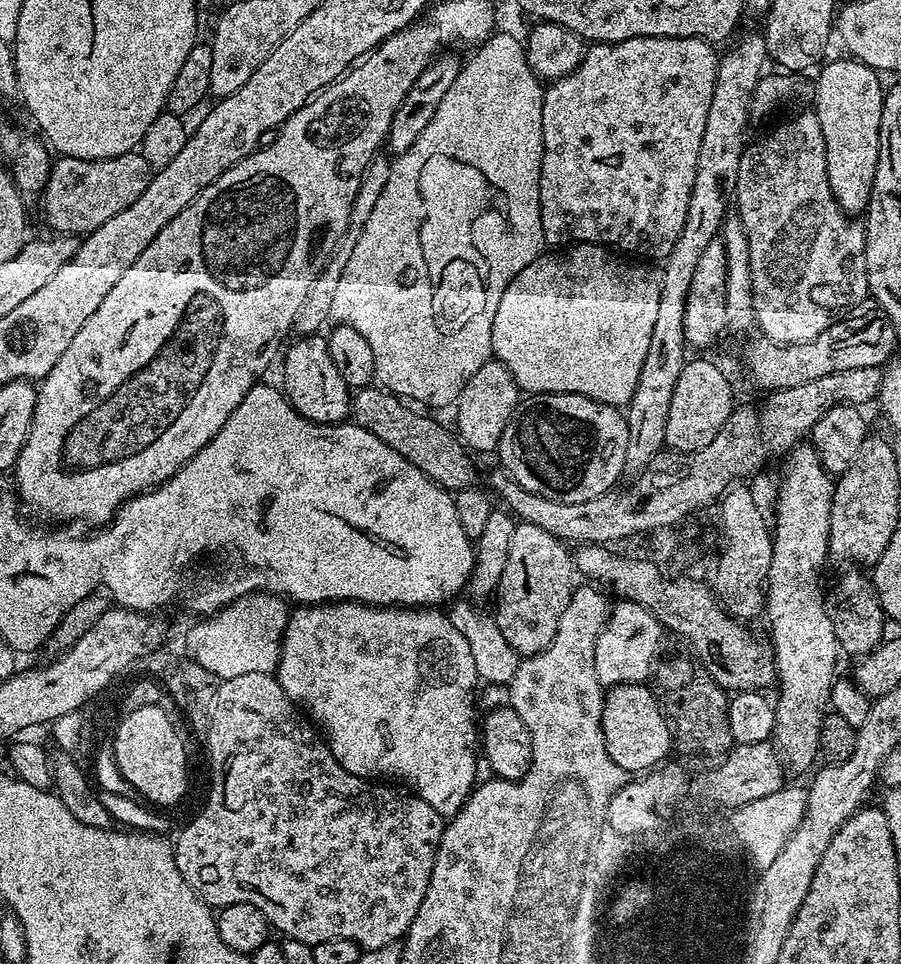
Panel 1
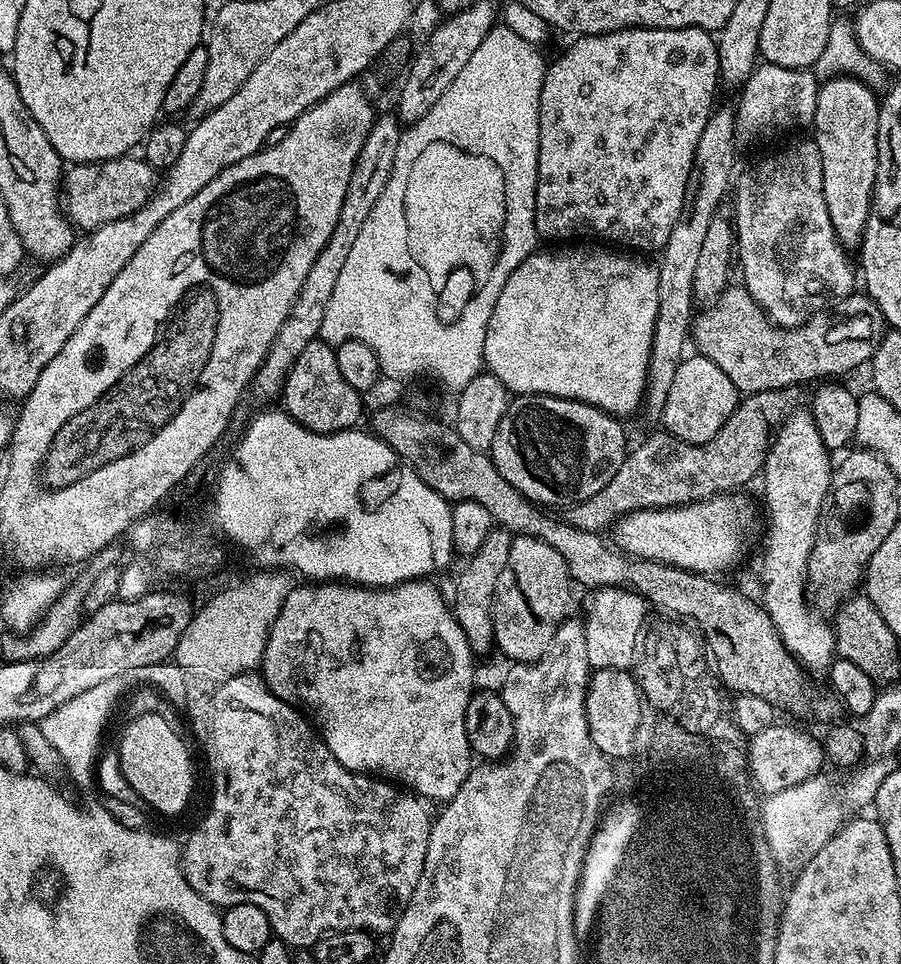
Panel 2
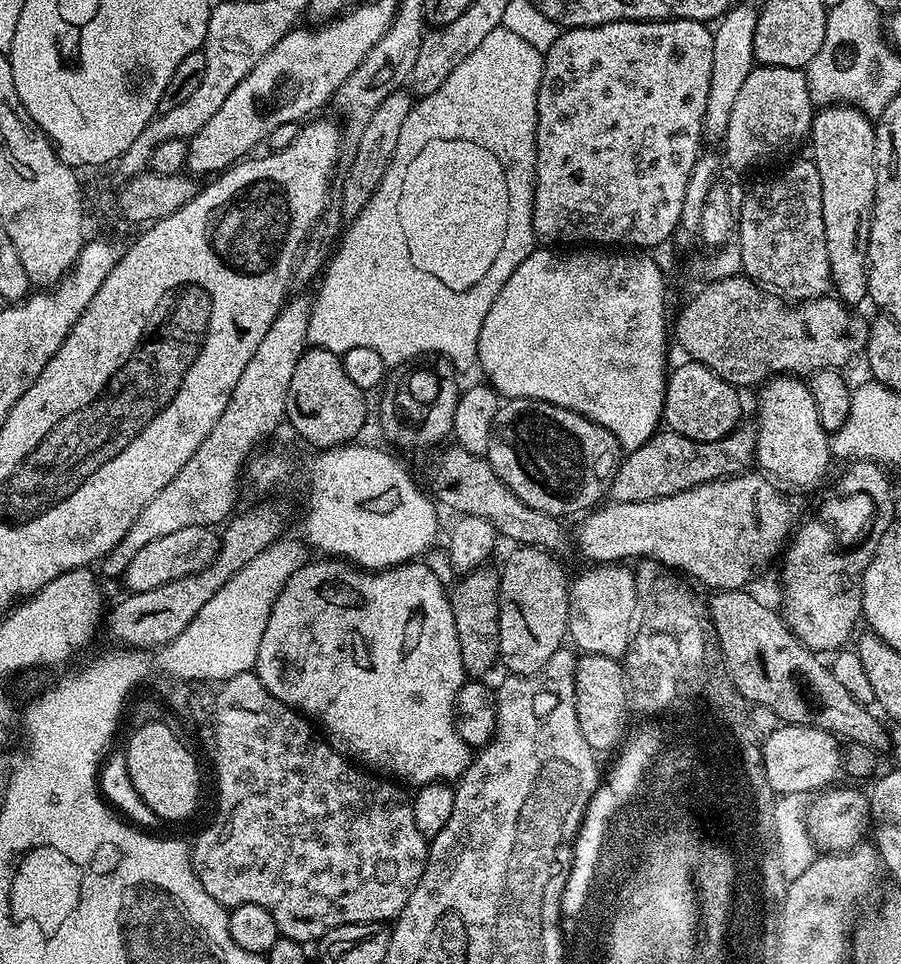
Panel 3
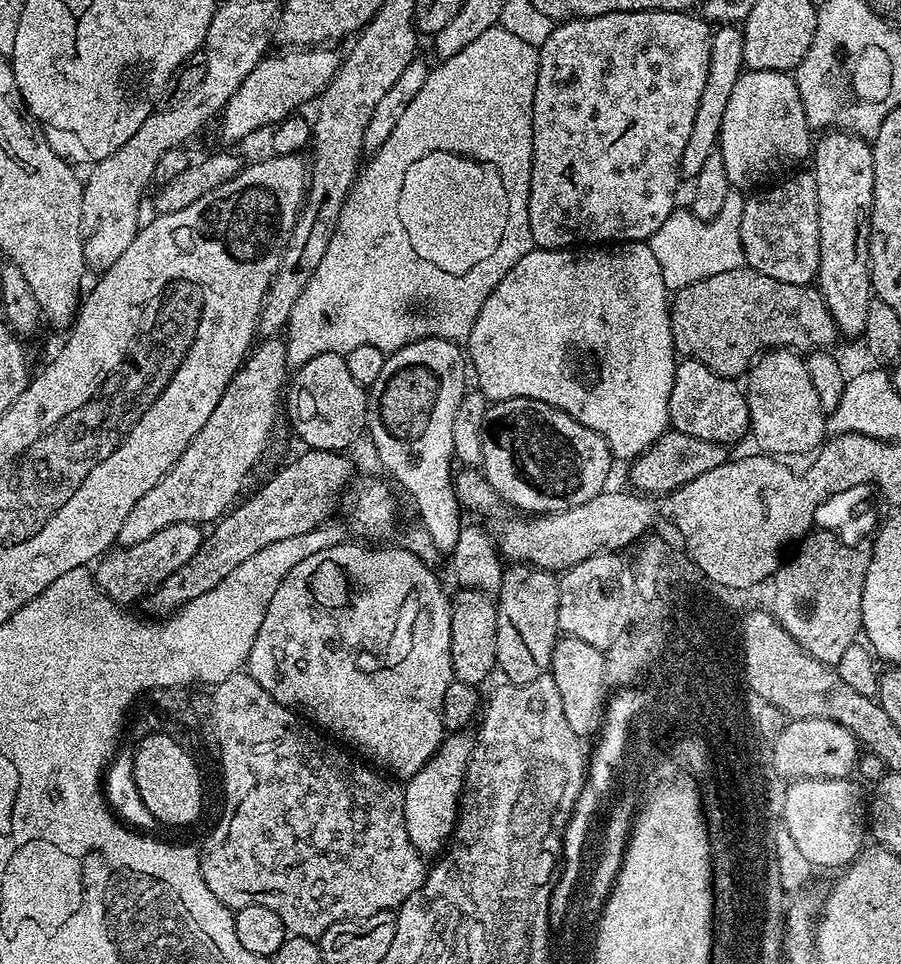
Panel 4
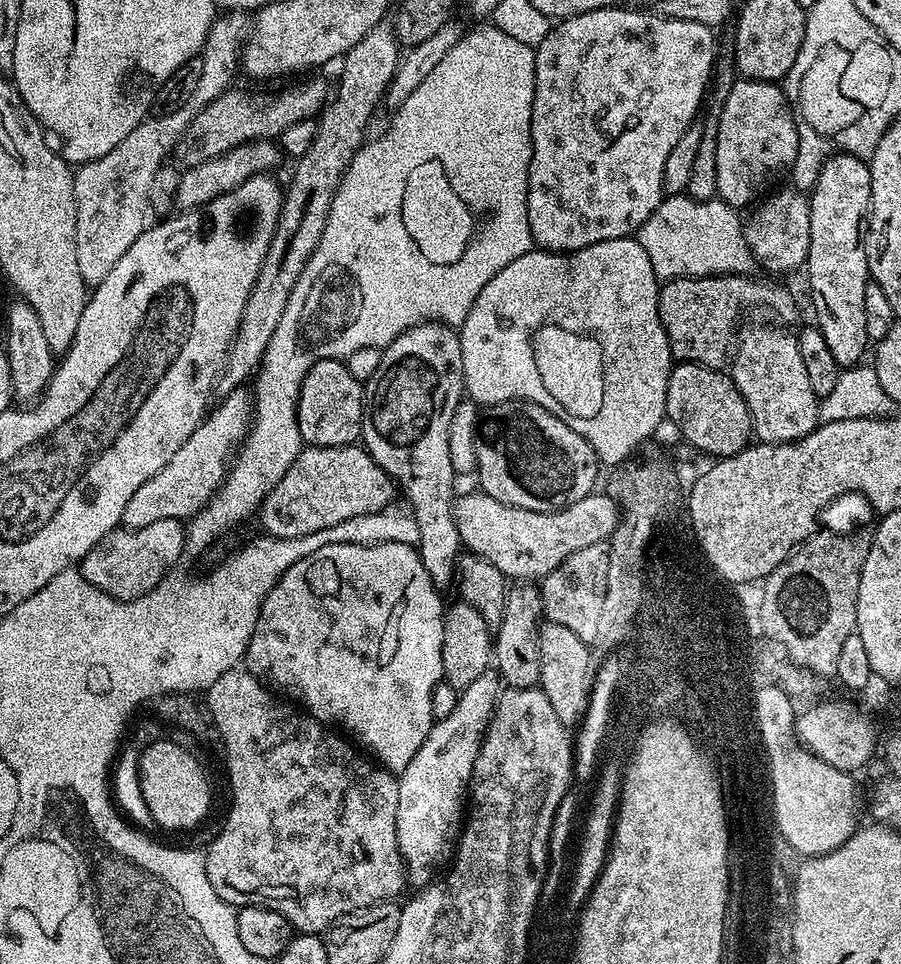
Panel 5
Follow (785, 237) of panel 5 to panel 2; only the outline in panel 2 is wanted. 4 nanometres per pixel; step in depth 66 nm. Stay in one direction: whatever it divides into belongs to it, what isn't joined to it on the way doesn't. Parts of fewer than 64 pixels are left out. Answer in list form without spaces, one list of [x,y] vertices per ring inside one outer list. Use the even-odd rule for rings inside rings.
[[[808,139],[801,144],[792,144],[758,161],[739,180],[740,177],[734,184],[738,268],[744,271],[743,287],[756,299],[769,320],[779,328],[796,328],[813,315],[812,307],[823,292],[841,292],[845,298],[851,297],[852,287],[858,284],[858,272],[853,261],[852,264],[848,261],[849,253],[836,237],[830,210],[826,210],[826,194],[822,194],[822,158],[815,142]]]

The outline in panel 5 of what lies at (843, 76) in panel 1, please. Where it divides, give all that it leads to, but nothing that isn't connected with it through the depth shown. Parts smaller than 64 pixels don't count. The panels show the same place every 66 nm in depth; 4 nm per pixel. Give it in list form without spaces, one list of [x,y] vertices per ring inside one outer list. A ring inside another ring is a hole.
[[[833,154],[829,156],[828,161],[822,166],[822,170],[816,179],[816,185],[810,190],[810,250],[808,251],[808,262],[806,273],[808,272],[808,292],[812,295],[812,308],[816,311],[815,327],[819,328],[822,338],[826,340],[826,346],[829,347],[830,354],[834,356],[834,362],[841,366],[859,365],[865,358],[864,351],[870,348],[868,331],[866,330],[866,304],[870,300],[868,284],[870,288],[870,273],[868,270],[868,246],[866,243],[866,229],[868,226],[868,213],[872,206],[872,169],[859,156],[850,156],[847,154]]]

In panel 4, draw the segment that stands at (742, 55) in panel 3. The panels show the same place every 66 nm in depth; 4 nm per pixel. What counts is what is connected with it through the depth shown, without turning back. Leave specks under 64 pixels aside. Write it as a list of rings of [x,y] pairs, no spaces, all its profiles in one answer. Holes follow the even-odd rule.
[[[720,26],[713,31],[710,46],[710,70],[706,74],[706,90],[702,90],[702,102],[698,106],[698,114],[694,114],[694,126],[686,142],[686,150],[682,150],[681,177],[695,178],[698,170],[702,170],[707,155],[717,151],[722,130],[722,114],[726,114],[726,102],[730,102],[730,90],[734,90],[734,82],[738,82],[740,73],[745,71],[742,58],[743,38],[743,31],[736,26]]]

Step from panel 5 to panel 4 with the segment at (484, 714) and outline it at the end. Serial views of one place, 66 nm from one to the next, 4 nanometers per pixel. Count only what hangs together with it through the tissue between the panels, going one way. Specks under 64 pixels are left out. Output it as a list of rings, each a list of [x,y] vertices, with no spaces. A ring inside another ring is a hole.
[[[468,730],[453,731],[445,735],[426,766],[422,766],[422,770],[418,770],[403,785],[406,834],[410,834],[410,842],[414,842],[421,854],[439,853],[452,835],[460,811],[460,795],[464,792],[464,775],[472,757],[473,743],[473,733]]]

